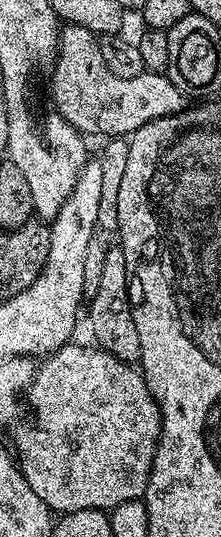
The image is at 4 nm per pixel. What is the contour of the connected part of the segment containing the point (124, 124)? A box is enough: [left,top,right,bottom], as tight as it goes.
[49,24,188,138]

